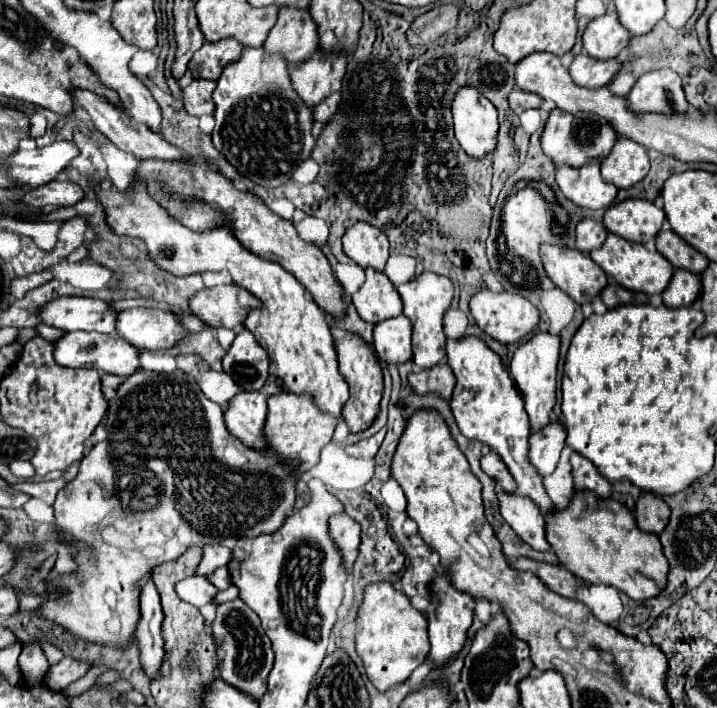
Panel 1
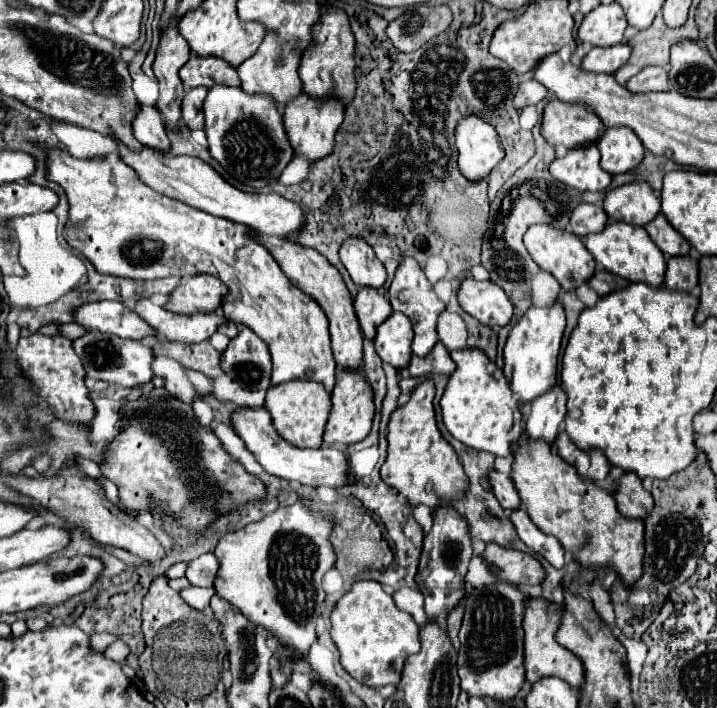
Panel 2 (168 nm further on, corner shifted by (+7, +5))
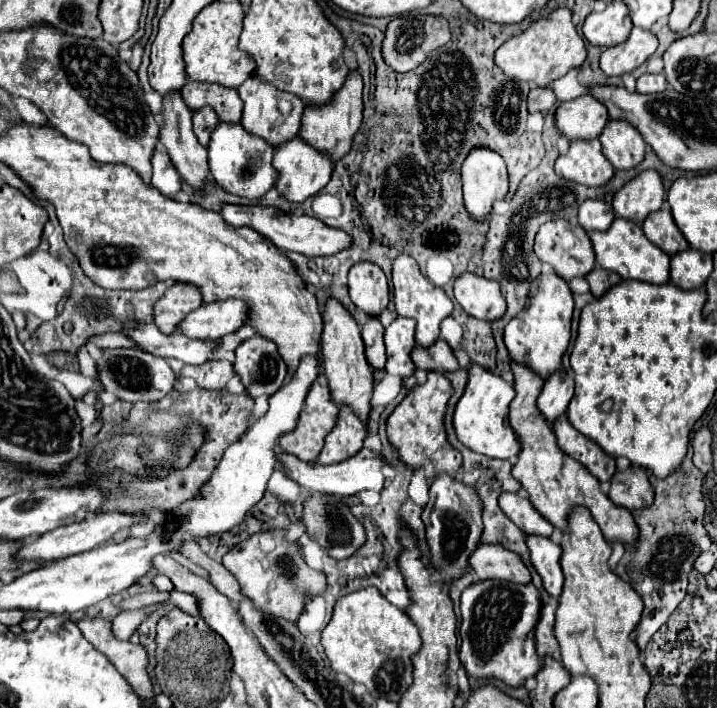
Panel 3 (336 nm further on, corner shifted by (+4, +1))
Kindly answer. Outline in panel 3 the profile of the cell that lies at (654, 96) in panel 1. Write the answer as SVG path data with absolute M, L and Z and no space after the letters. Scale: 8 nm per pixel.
M645 73L637 79L637 91L639 93L661 93L665 89L667 89L667 79L663 73L659 73L659 75Z

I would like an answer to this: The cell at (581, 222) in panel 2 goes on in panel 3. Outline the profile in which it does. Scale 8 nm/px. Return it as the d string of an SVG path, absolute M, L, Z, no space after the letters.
M587 199L579 207L579 225L583 229L591 231L607 231L607 227L613 223L615 215L609 203L599 199Z

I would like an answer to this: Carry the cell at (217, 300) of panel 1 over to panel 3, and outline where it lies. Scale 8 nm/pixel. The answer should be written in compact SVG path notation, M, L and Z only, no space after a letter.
M175 283L169 287L163 297L153 307L153 323L157 329L165 335L171 335L177 325L185 319L187 313L191 313L195 307L203 303L201 293L185 283Z

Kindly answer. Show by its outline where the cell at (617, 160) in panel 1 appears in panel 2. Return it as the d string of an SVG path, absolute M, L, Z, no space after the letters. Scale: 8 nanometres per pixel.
M628 127L606 129L596 145L602 155L600 167L610 175L620 175L634 169L644 157L644 147L640 139Z

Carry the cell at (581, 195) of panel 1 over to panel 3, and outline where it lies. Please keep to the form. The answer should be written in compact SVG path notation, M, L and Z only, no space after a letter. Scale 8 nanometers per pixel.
M575 139L565 155L559 155L555 161L557 175L565 177L567 181L575 181L581 185L599 187L605 185L615 169L601 153L599 139Z

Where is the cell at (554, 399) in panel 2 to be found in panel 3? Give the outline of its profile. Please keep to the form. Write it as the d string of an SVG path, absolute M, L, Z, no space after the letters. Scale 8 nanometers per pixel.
M565 367L555 371L555 375L551 375L551 379L545 381L537 405L549 423L553 423L559 415L567 411L567 405L573 397L573 389L575 389L573 373L567 371Z

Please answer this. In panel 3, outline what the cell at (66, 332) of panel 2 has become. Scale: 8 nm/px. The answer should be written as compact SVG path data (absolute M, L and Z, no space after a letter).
M105 333L105 335L95 337L91 343L101 347L101 349L115 349L115 347L133 347L133 349L139 349L137 343L133 343L127 333Z

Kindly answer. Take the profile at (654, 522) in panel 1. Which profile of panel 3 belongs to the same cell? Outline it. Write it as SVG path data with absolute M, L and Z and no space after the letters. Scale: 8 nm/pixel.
M627 467L625 471L617 471L611 477L611 489L609 499L617 503L619 507L625 507L629 511L643 509L653 503L653 485L649 483L649 475L643 467Z

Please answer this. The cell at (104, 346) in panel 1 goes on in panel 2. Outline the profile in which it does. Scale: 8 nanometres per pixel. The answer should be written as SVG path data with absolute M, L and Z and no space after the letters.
M88 331L82 337L72 341L72 347L76 355L80 355L80 361L84 363L84 369L88 377L102 379L102 381L114 381L122 383L124 387L136 387L144 385L152 379L152 351L150 347L144 347L142 343L134 339L122 339L116 335L100 333L100 331Z

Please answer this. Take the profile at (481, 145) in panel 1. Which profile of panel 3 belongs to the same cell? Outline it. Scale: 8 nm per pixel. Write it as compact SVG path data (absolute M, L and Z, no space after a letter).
M473 149L461 167L465 209L475 223L489 221L495 201L509 191L507 169L501 155L489 149Z

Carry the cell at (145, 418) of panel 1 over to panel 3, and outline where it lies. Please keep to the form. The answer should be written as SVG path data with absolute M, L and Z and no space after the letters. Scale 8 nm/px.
M319 381L313 383L299 415L297 429L283 435L283 441L279 441L281 451L313 463L319 457L325 435L335 427L337 413L339 409L329 397L329 387Z

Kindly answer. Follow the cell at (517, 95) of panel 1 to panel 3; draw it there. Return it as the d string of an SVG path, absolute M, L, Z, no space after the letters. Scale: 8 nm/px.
M533 87L529 91L529 113L533 111L549 111L555 105L555 93L549 87Z

